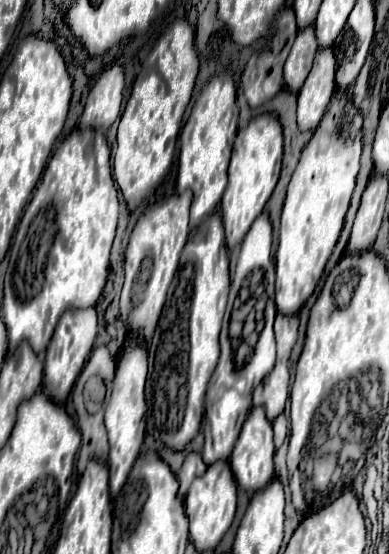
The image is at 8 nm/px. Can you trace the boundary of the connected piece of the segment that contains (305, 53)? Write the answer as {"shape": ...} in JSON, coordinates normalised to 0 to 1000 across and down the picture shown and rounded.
{"shape":[[[805,47],[784,51],[784,54],[769,54],[763,61],[763,72],[748,87],[748,97],[733,112],[733,155],[738,162],[748,162],[753,170],[763,170],[805,119],[805,105],[820,90],[820,79],[815,79],[815,69],[810,69],[810,54]]]}

